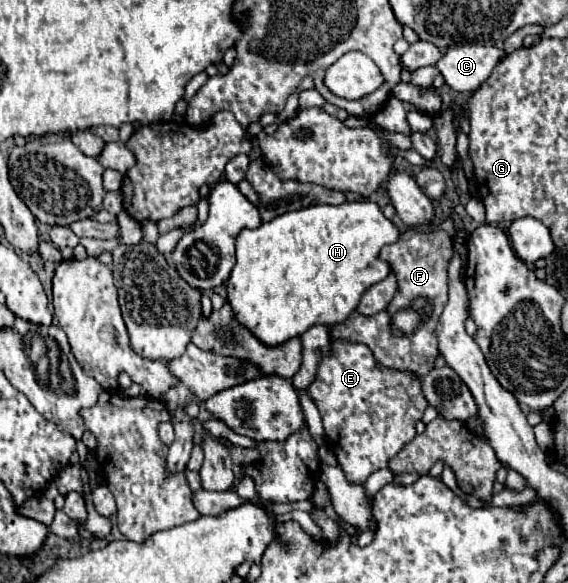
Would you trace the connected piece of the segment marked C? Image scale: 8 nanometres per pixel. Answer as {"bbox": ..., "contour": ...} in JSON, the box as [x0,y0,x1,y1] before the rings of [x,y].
{"bbox":[437,45,503,93],"contour":[[[455,45],[449,47],[437,61],[437,69],[453,91],[471,93],[481,87],[483,81],[487,81],[493,67],[503,59],[503,55],[503,49],[497,49],[495,45]]]}

